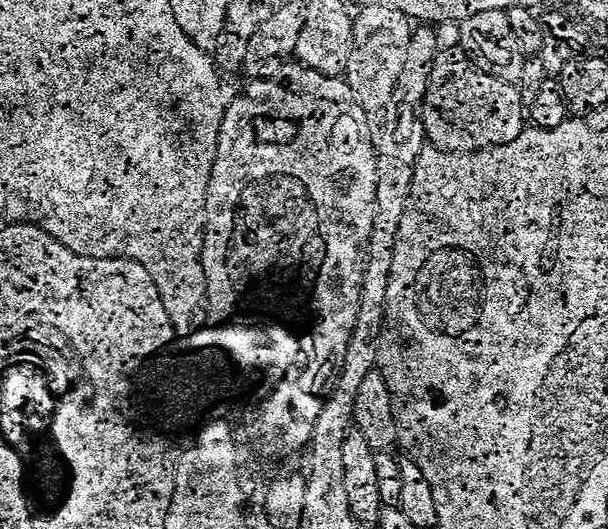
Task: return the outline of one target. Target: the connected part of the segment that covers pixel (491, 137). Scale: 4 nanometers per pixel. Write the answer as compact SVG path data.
M443 49L434 60L432 79L428 87L426 103L422 106L422 121L426 125L426 136L435 150L444 153L478 153L481 149L492 149L495 145L507 145L521 135L524 122L524 108L517 85L501 81L494 85L494 77L475 69L465 49Z

